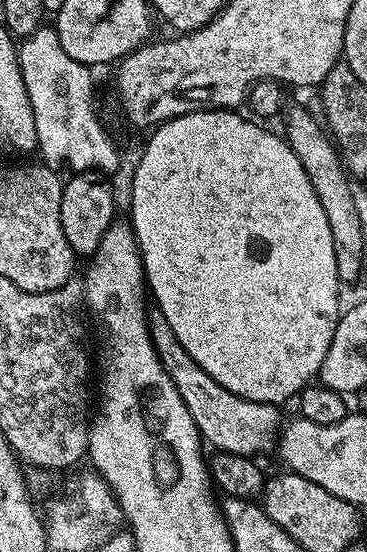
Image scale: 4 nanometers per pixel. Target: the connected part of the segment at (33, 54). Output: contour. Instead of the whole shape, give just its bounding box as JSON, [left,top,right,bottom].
[17,24,121,176]

